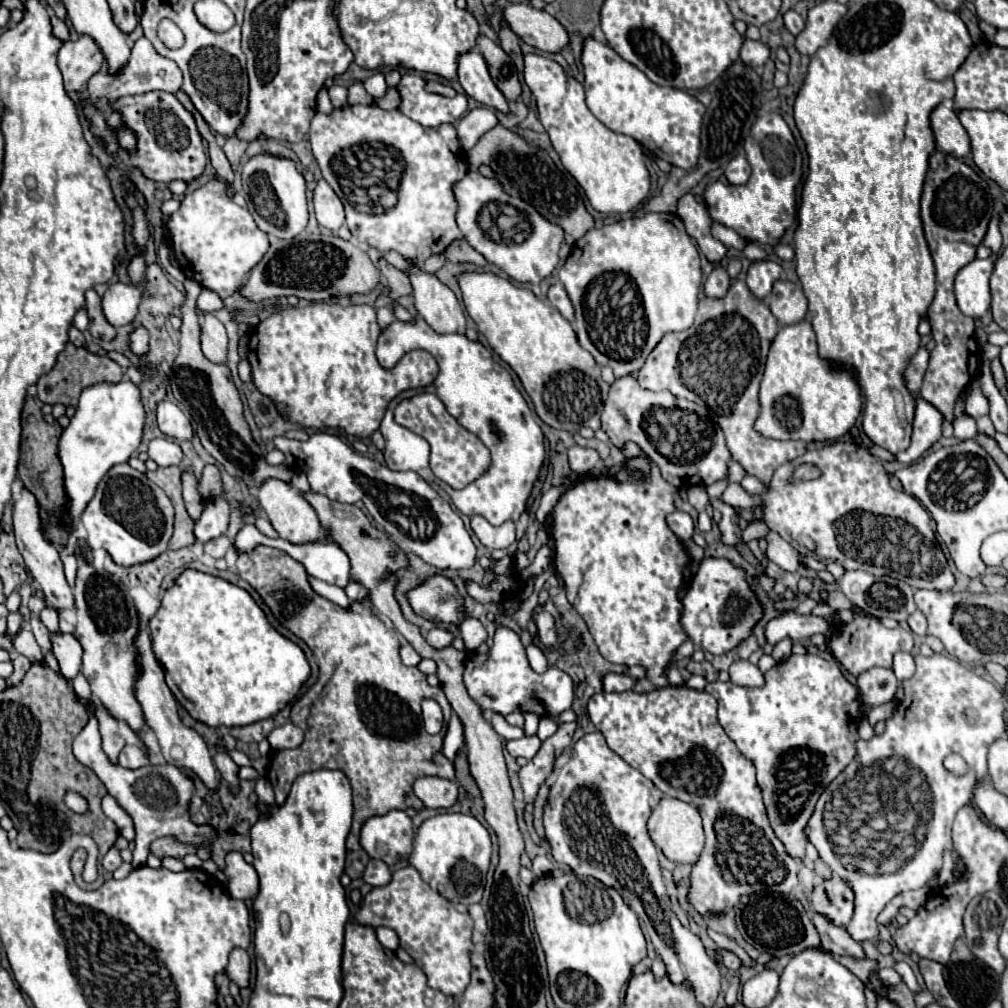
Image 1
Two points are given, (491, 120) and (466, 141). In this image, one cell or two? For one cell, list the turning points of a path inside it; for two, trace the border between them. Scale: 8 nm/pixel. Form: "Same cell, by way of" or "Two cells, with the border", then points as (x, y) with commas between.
Same cell, by way of (477, 127)

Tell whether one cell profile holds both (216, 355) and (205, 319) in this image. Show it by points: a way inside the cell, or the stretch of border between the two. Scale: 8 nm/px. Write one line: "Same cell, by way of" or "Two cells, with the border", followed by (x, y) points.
Same cell, by way of (215, 336)

